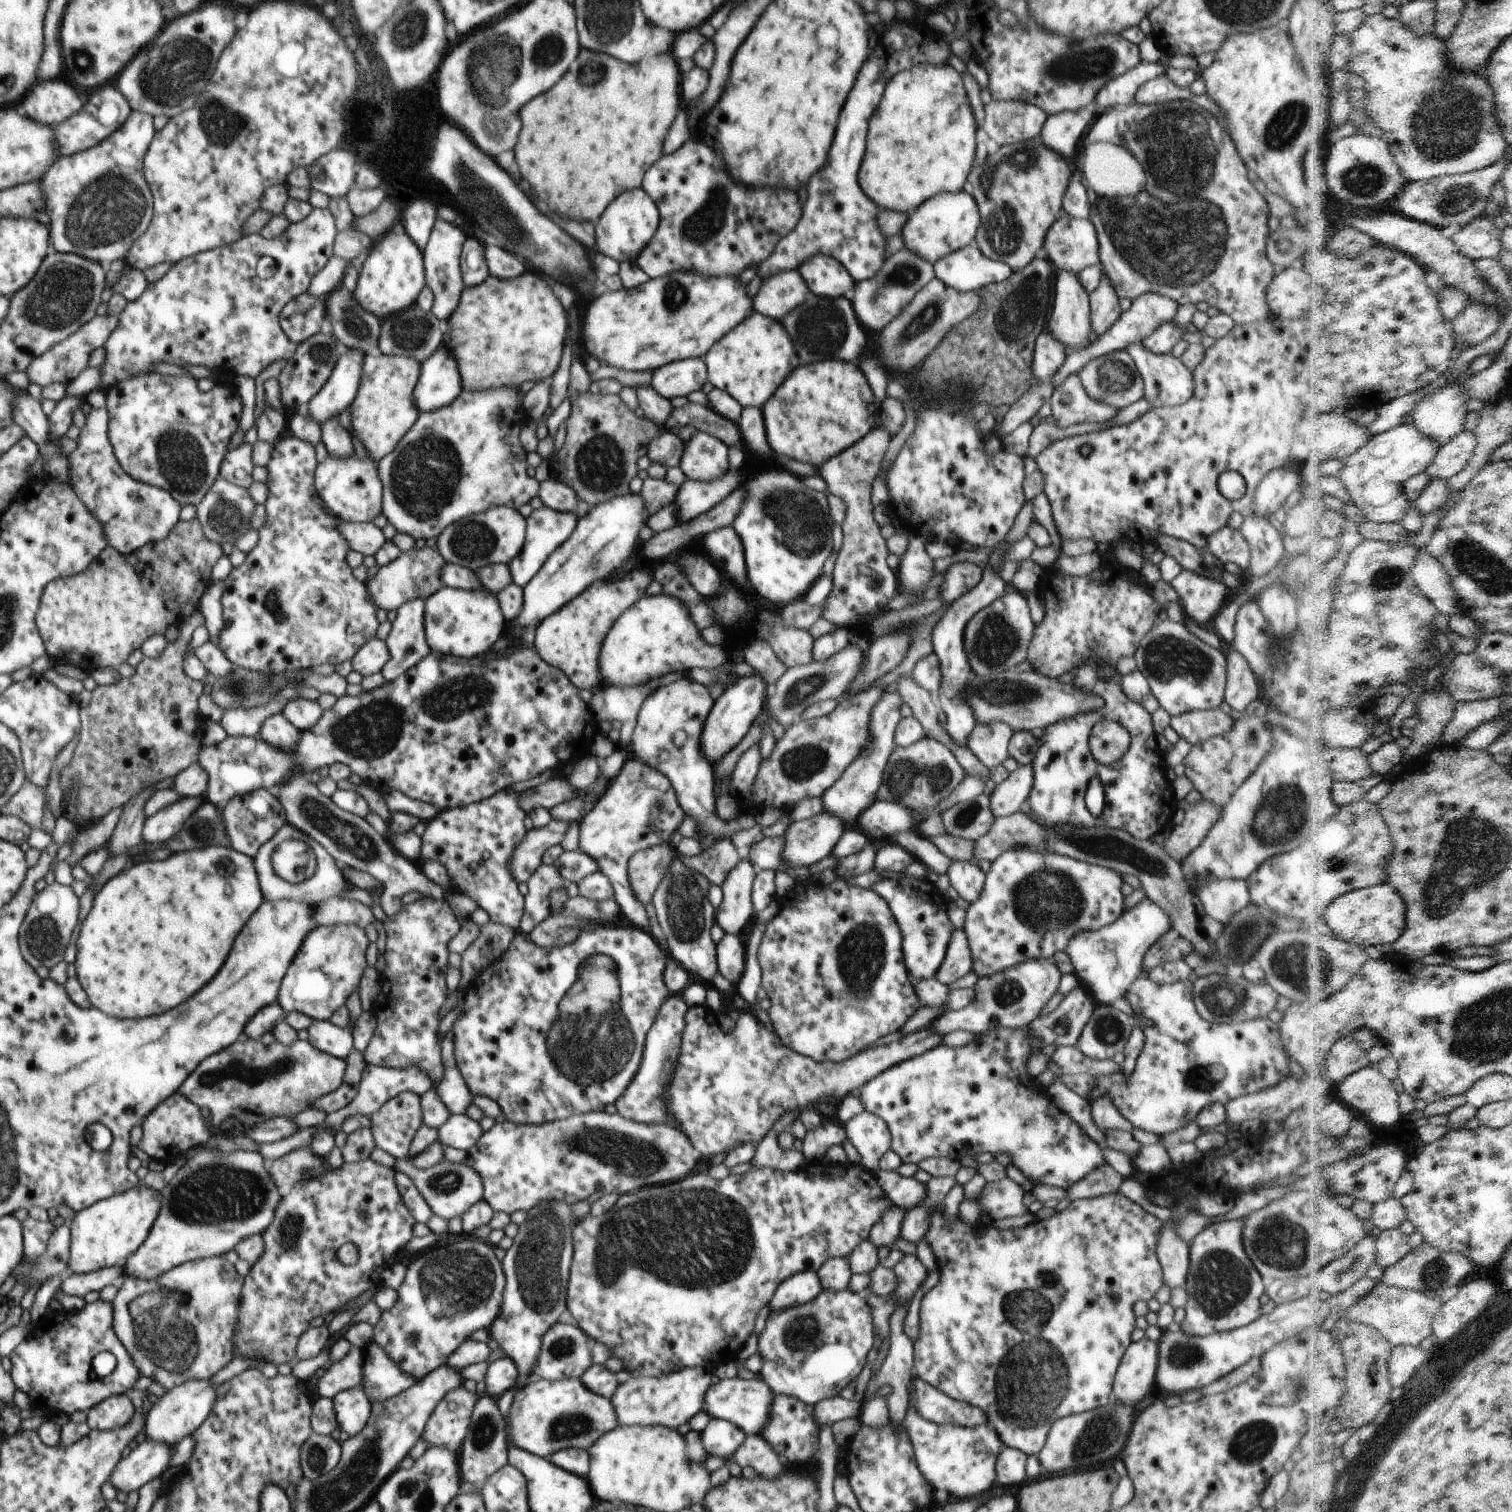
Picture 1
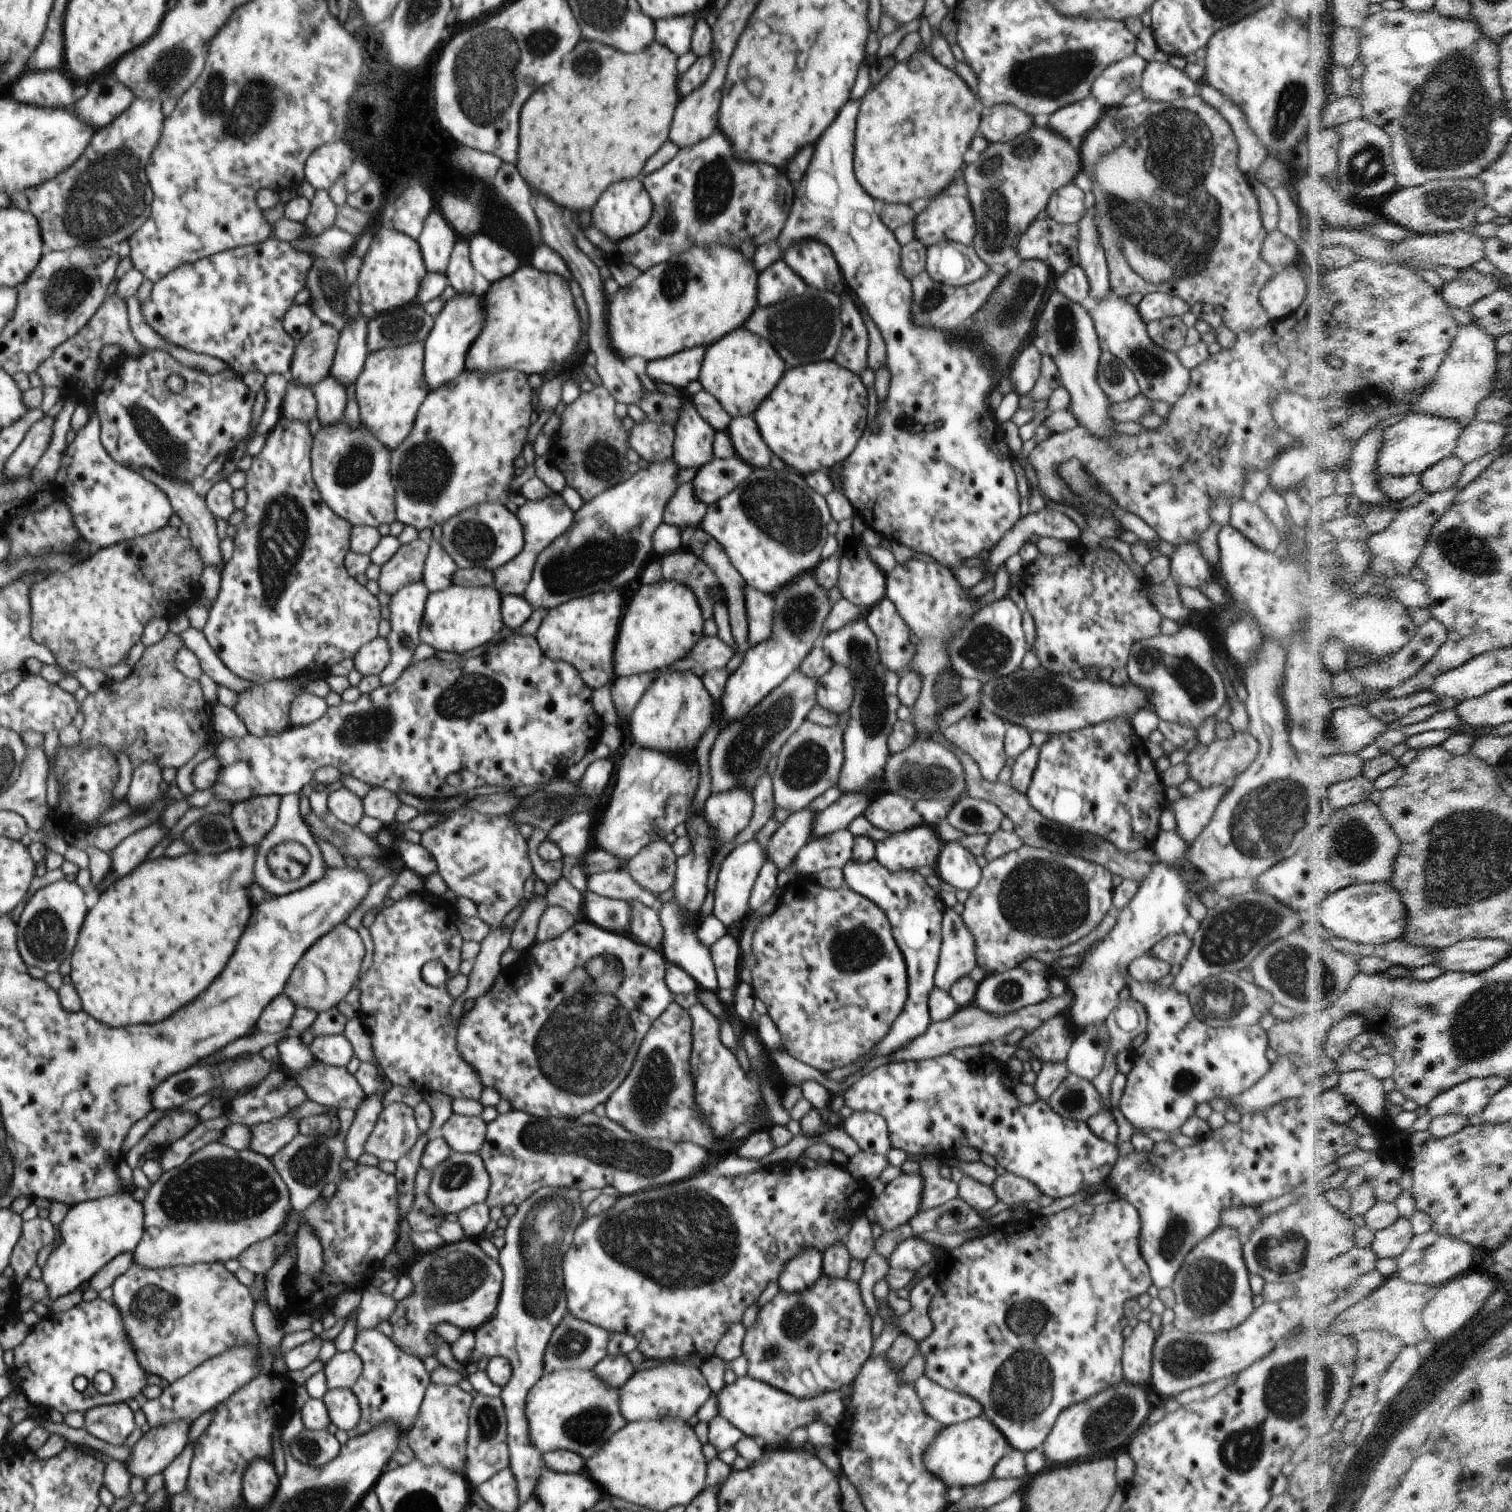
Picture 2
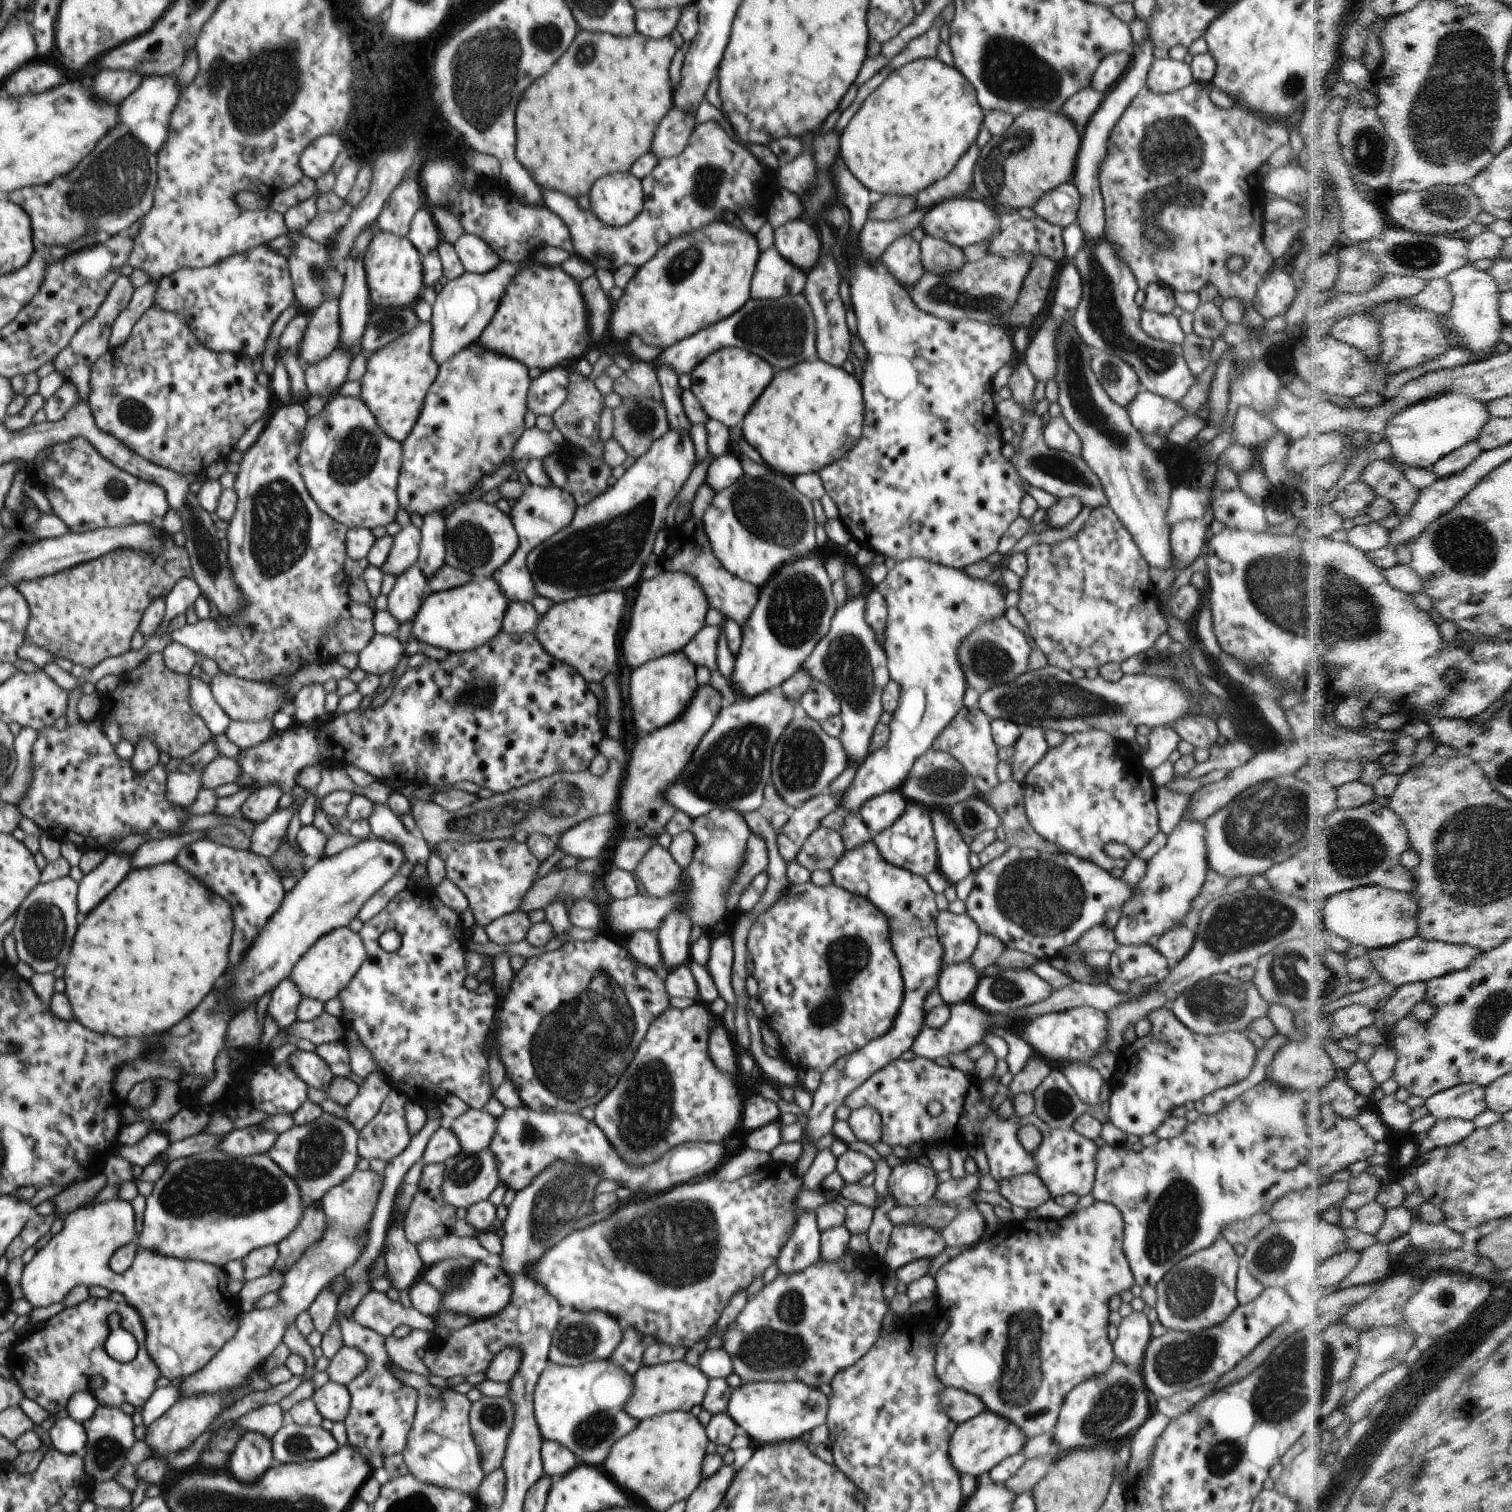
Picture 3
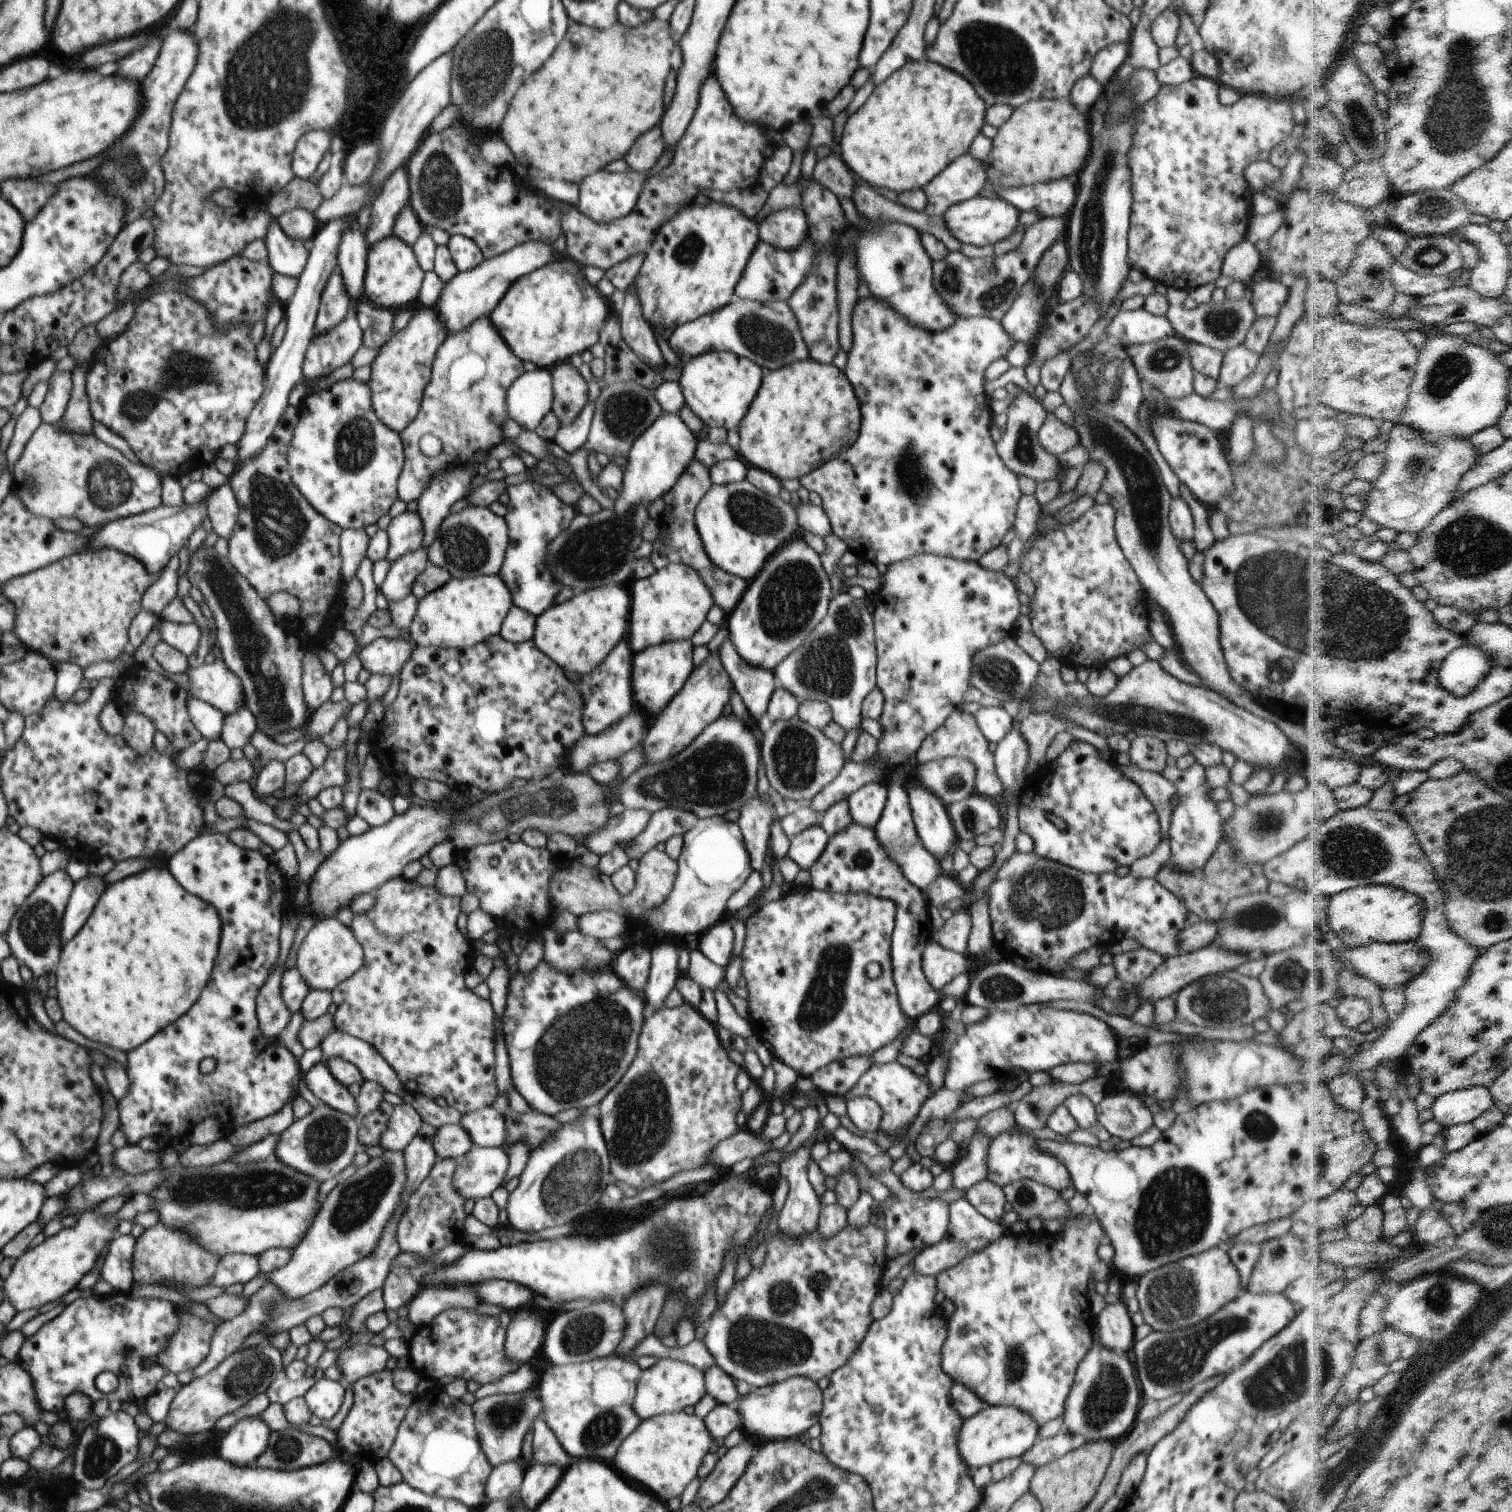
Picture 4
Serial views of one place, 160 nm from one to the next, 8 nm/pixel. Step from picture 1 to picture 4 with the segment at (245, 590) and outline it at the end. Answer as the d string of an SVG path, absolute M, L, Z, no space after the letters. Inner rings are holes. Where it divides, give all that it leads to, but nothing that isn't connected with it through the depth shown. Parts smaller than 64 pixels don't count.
M289 404L264 448L237 465L229 477L240 512L236 526L227 538L229 551L226 557L263 599L287 592L298 600L302 618L313 615L328 618L328 608L336 604L324 606L324 576L340 576L339 540L343 529L314 510L292 482L287 452L298 421L298 408ZM160 620L160 634L162 641L166 641L170 646L177 648L186 656L196 652L198 642L200 642L200 627L194 622L192 624L176 624Z

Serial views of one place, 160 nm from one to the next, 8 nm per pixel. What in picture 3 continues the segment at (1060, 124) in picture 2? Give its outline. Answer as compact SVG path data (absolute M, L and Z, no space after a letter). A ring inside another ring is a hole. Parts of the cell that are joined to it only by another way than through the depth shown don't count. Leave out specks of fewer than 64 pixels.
M1090 86L1079 90L1063 104L1061 113L1076 124L1076 130L1080 130L1081 137L1084 136L1086 125L1098 110L1104 97L1104 93Z

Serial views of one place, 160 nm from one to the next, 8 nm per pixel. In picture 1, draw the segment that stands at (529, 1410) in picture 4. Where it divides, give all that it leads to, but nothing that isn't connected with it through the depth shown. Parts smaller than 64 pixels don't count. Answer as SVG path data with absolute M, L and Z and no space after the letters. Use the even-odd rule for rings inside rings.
M488 1395L480 1397L473 1408L467 1436L458 1452L459 1473L464 1481L480 1488L497 1470L508 1464L507 1438L504 1416L500 1414L496 1398Z

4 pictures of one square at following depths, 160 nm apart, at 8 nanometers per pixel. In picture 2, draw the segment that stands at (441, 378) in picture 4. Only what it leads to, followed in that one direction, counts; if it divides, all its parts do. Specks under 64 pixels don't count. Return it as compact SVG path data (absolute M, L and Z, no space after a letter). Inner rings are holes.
M464 370L452 382L440 387L439 389L428 392L418 409L413 427L410 434L400 443L398 448L391 451L390 455L390 474L392 484L395 488L395 520L402 522L405 526L414 526L416 530L424 528L434 528L438 524L444 524L449 518L456 517L463 511L474 508L484 503L500 503L505 505L507 500L514 494L511 493L510 482L514 480L514 460L521 455L525 445L526 436L532 416L532 387L528 383L528 376L518 371L500 371L499 373L473 373Z

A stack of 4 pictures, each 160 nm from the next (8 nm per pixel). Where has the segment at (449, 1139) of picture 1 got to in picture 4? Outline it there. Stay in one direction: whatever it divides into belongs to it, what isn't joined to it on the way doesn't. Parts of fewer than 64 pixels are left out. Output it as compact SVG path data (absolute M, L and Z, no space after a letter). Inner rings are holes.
M492 1106L463 1114L459 1125L470 1135L474 1145L494 1148L505 1144L505 1116Z

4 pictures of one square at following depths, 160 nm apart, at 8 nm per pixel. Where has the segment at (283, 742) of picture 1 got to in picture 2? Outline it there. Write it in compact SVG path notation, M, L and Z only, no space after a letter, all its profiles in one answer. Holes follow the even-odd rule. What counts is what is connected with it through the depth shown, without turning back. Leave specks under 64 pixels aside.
M275 680L264 685L254 686L249 691L238 693L240 698L234 707L236 714L244 721L250 735L265 737L280 734L290 728L289 710L296 695L306 686L299 680Z

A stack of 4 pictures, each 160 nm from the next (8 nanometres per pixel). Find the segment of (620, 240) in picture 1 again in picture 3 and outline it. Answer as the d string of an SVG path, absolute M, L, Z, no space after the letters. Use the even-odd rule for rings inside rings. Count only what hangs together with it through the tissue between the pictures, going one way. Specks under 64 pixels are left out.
M631 172L600 178L590 190L590 211L604 224L621 227L630 224L644 208L642 181Z

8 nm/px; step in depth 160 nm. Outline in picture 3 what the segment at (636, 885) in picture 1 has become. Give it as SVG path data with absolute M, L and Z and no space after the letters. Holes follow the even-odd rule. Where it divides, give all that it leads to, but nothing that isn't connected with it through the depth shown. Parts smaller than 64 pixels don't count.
M654 843L636 865L634 875L650 897L666 897L681 881L683 870L669 849Z

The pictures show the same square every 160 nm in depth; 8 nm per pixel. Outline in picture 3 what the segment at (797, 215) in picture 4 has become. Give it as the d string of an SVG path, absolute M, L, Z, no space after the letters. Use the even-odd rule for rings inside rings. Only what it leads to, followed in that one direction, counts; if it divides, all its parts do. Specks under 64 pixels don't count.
M794 220L777 228L774 240L774 248L780 256L806 274L815 267L820 258L822 246L818 240L818 232L804 220Z

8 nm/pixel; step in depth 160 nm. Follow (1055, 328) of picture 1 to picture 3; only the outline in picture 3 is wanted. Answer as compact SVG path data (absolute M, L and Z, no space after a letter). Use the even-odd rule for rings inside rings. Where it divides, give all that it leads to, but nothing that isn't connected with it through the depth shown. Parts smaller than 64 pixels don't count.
M1067 317L1059 326L1055 334L1057 354L1057 371L1054 383L1059 386L1058 404L1061 415L1066 422L1079 434L1082 443L1082 458L1088 463L1092 472L1100 479L1108 506L1116 513L1124 528L1131 533L1142 556L1149 566L1172 569L1177 572L1171 555L1170 531L1166 522L1166 513L1169 509L1173 484L1167 474L1167 468L1160 460L1160 451L1153 451L1142 441L1139 430L1131 423L1126 408L1117 405L1104 390L1100 379L1092 370L1091 362L1094 357L1088 353L1088 345L1081 337L1072 317Z

